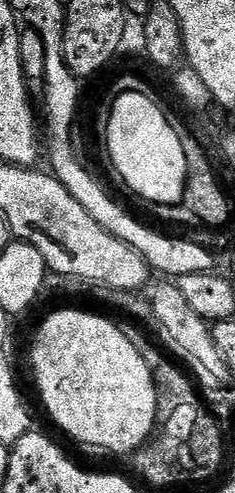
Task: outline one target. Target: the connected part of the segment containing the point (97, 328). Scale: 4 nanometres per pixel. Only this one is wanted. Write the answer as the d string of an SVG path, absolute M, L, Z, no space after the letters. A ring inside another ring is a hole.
M58 309L43 319L30 349L30 361L34 364L34 381L47 415L72 440L107 449L110 453L133 455L155 436L159 424L160 386L148 363L144 363L144 355L140 355L128 335L124 335L121 324L113 325L108 318L85 313L82 309Z

